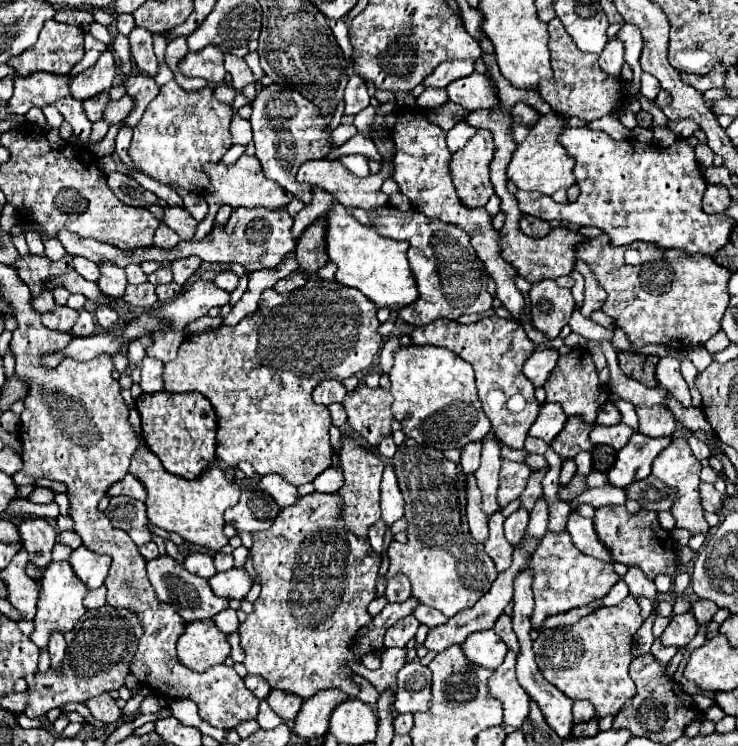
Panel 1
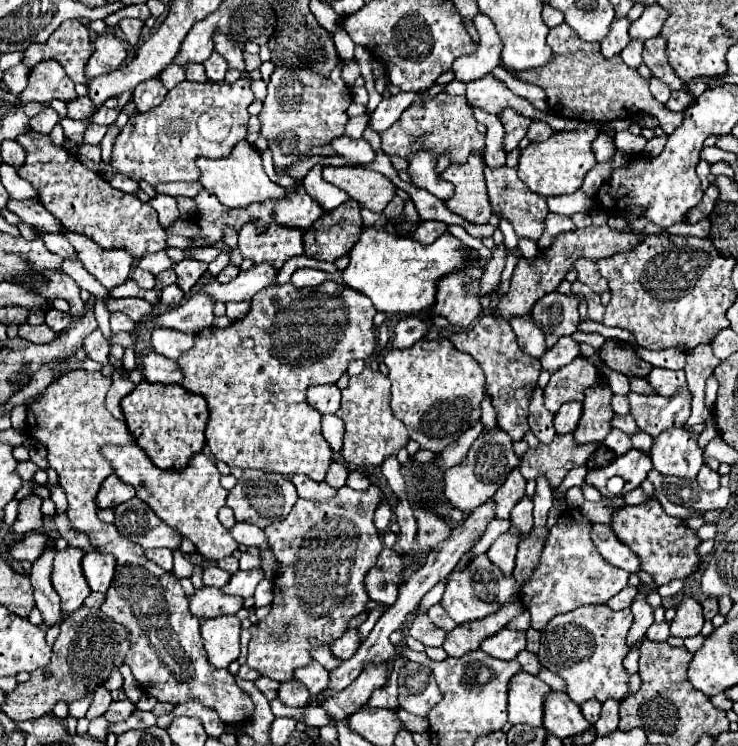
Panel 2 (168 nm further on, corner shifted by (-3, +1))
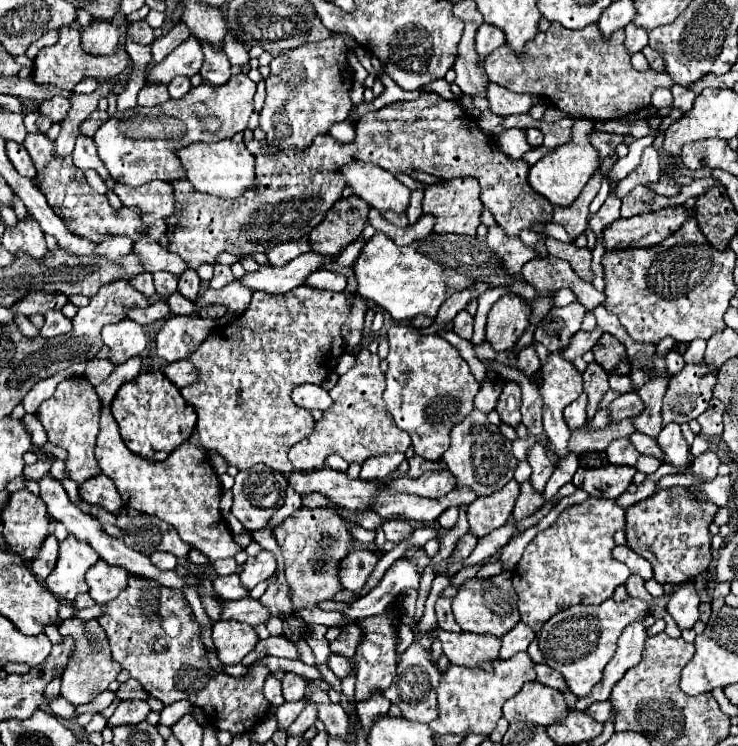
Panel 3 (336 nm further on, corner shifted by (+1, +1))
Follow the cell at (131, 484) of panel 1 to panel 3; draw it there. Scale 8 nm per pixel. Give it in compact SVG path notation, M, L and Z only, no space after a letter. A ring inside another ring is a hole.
M96 475L84 485L80 485L80 497L86 503L96 503L108 513L116 513L122 507L122 499L114 489L114 483L106 475Z

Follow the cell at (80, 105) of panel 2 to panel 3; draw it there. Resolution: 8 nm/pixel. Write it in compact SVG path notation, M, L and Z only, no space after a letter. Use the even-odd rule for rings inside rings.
M52 97L52 99L40 103L42 115L46 115L48 119L52 119L56 123L60 123L68 115L68 109L70 109L70 99L68 97Z

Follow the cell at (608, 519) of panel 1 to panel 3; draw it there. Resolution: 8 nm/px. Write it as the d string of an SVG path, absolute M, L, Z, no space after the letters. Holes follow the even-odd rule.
M684 487L656 491L652 497L638 501L626 509L626 541L628 547L648 559L658 583L684 583L708 569L710 555L710 523L718 507L708 501L692 499Z

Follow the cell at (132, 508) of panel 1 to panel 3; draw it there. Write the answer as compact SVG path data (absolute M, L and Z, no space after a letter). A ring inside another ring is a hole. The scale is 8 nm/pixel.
M120 511L116 515L116 525L124 531L124 543L138 553L150 555L154 551L168 551L182 559L190 551L190 545L180 539L172 525L152 515Z

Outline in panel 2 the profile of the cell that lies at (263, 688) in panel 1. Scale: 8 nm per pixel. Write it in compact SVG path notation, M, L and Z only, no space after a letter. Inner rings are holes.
M260 677L260 679L256 681L256 687L266 695L266 699L274 699L274 697L278 695L280 683L278 683L278 681L272 681L272 679L268 679L268 677Z

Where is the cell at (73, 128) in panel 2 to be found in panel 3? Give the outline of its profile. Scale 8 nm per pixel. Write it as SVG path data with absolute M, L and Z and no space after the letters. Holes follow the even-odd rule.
M78 135L76 139L76 147L74 147L74 153L72 153L72 159L74 159L74 165L82 171L86 169L96 169L104 181L110 177L108 171L104 169L104 163L98 159L96 155L96 147L94 147L94 139L92 137L84 137L84 135Z

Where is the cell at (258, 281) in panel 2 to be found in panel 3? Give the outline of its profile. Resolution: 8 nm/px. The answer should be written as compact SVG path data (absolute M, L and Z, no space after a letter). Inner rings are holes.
M304 253L290 261L284 267L272 267L272 265L260 265L258 271L246 273L242 279L238 279L242 285L246 285L252 291L266 291L266 293L286 293L298 285L304 283L304 279L320 269L322 263L334 261L334 257L324 257L318 253Z

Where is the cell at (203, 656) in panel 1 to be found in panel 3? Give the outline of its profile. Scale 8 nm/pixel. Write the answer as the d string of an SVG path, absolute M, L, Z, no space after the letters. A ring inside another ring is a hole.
M216 621L212 625L212 641L218 651L218 659L224 665L238 665L246 653L252 651L258 637L252 625L240 621Z

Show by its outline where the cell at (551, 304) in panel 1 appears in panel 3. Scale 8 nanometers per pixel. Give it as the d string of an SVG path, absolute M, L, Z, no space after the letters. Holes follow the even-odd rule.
M578 301L566 307L550 309L544 315L544 319L536 325L534 341L542 343L548 351L560 351L564 345L568 345L570 337L580 329L584 313L586 309Z

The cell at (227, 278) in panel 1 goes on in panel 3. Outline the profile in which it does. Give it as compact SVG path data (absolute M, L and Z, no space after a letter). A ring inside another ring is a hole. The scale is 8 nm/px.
M214 265L214 277L210 281L212 289L222 289L224 285L228 285L232 281L234 281L234 275L228 265Z

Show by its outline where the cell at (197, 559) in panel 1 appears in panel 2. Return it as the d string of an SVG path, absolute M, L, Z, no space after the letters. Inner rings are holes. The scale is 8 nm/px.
M206 567L204 569L204 585L212 585L212 587L222 589L230 581L230 577L232 575L228 571L222 571L220 567Z

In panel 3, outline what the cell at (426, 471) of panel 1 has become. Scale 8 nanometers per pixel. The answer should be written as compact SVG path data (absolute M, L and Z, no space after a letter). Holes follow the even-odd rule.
M508 571L494 577L470 577L460 587L452 599L452 613L462 631L472 633L492 633L496 637L506 635L520 621L520 613L516 607L516 591L512 587L512 577Z

